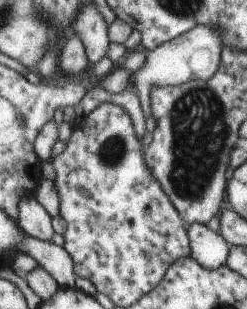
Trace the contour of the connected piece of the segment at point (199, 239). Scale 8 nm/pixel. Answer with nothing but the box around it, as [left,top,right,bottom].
[188,223,230,269]

